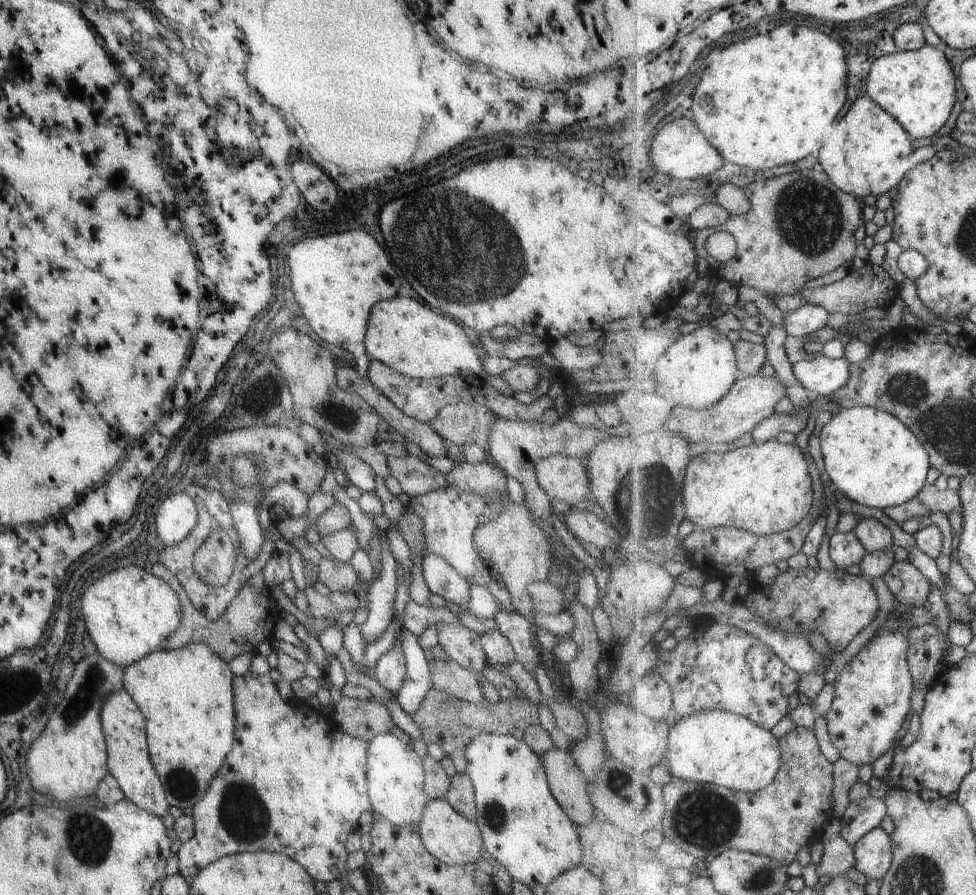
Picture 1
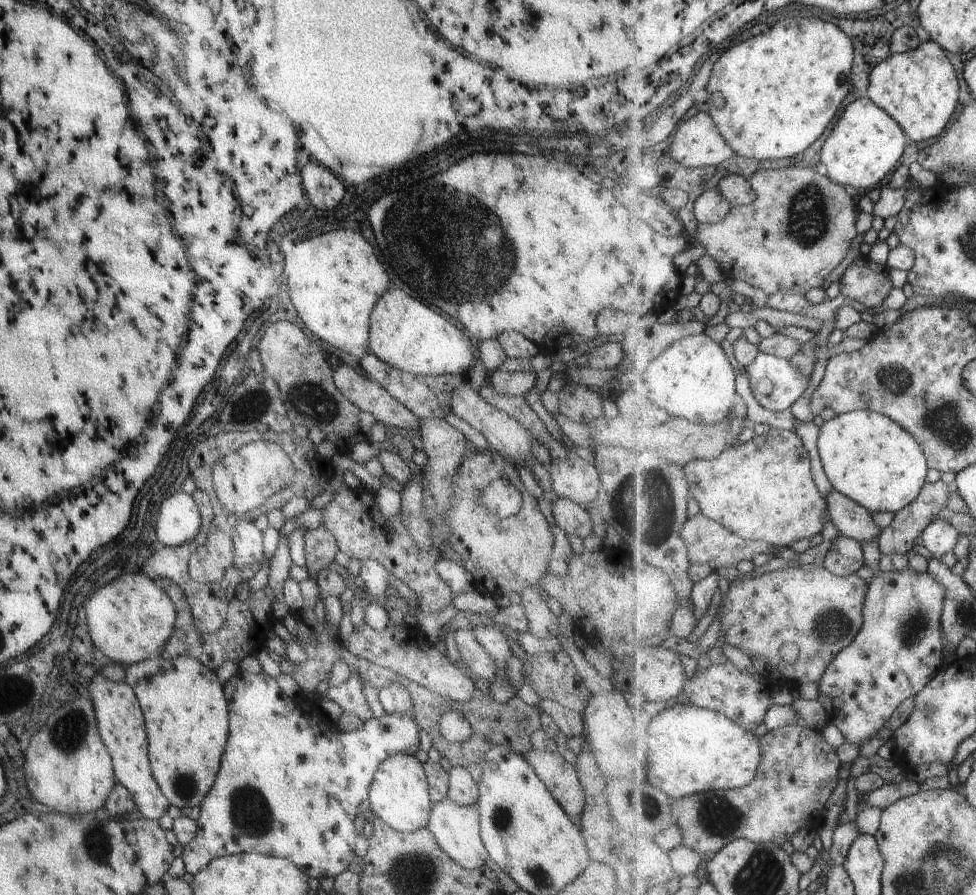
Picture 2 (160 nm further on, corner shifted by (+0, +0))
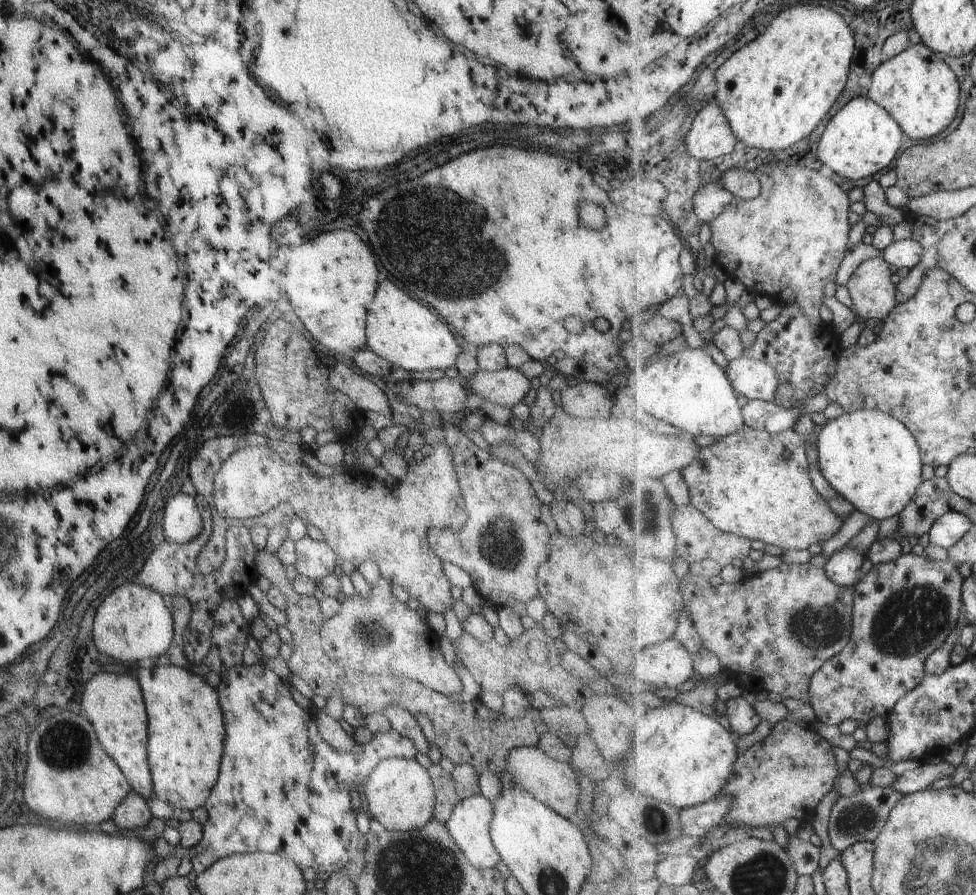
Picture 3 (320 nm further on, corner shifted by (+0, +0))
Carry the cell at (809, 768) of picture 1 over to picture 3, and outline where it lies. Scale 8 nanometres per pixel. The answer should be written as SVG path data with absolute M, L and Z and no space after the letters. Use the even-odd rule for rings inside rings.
M789 720L777 722L766 737L736 758L736 765L723 790L734 798L734 803L723 824L732 822L733 827L764 826L769 829L783 825L793 818L802 824L806 823L817 810L823 796L833 790L839 777L839 764L835 754L831 752L832 745L829 739L818 732L801 728Z

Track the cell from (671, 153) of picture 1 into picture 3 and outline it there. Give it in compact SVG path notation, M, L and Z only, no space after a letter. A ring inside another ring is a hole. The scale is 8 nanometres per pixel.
M716 101L714 104L705 105L696 114L693 128L689 131L689 150L693 150L693 156L697 156L699 160L713 160L731 154L739 141L724 110Z

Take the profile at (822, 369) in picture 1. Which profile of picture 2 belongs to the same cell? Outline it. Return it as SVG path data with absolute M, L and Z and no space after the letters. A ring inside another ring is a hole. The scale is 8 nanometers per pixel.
M761 352L745 370L754 398L767 410L781 411L793 406L811 380L786 358Z

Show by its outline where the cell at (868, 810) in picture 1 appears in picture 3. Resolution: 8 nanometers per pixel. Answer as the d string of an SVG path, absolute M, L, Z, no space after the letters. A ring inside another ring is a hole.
M941 760L937 764L932 764L924 761L920 767L903 773L892 787L908 795L925 790L936 780L951 778L955 774L955 770L957 770L957 766L951 765L951 762Z

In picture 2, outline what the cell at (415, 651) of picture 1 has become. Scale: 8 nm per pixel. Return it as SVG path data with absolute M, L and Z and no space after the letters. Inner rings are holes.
M239 671L231 676L222 684L226 707L228 708L228 731L227 742L225 742L225 752L221 756L219 762L219 770L217 770L213 784L209 792L200 802L200 815L195 822L197 830L195 836L183 845L181 852L181 860L184 864L184 872L195 874L201 870L206 864L209 864L214 858L225 855L234 855L239 853L259 853L260 855L271 855L274 857L286 858L293 863L306 877L313 878L333 878L342 870L348 868L349 863L356 855L354 853L356 833L353 828L353 818L357 814L368 813L368 788L374 772L380 765L380 762L389 755L414 755L418 750L418 726L413 717L402 715L399 713L383 713L378 718L366 720L362 726L354 731L340 731L335 721L332 721L325 715L318 705L318 702L309 700L303 693L299 693L294 697L286 696L277 687L274 678L269 677L263 671L255 674Z

